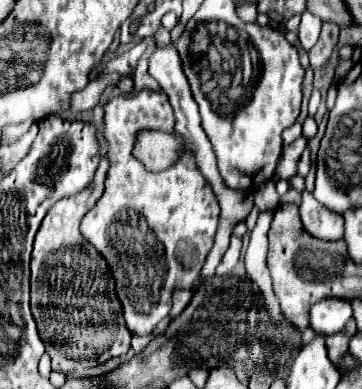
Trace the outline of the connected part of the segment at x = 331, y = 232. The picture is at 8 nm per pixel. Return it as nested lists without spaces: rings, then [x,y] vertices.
[[[303,191],[299,211],[305,231],[313,237],[325,241],[337,241],[343,237],[343,217],[317,203],[309,191]]]

